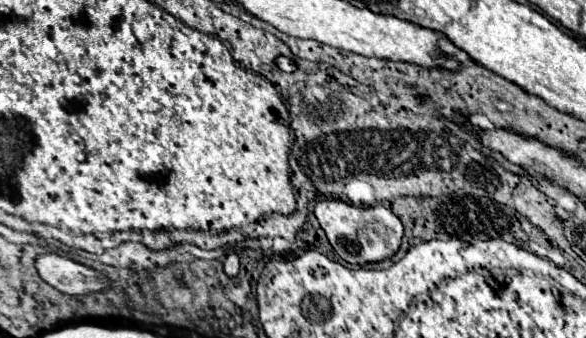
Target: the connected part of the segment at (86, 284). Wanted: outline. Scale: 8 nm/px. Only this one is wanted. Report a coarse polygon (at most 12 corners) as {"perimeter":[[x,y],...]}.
{"perimeter":[[55,253],[35,257],[43,281],[67,295],[103,291],[99,271]]}

